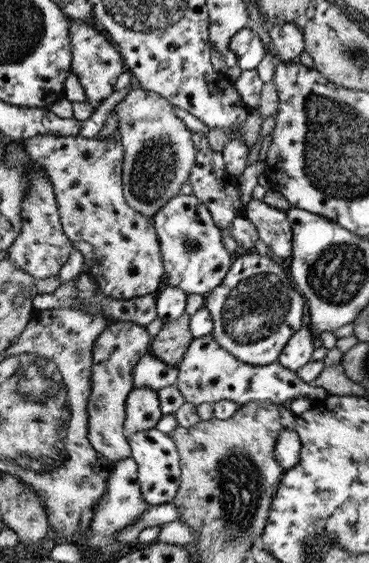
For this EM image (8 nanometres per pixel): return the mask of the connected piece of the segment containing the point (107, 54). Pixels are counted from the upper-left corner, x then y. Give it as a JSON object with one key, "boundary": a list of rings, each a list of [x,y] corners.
{"boundary":[[[68,20],[68,24],[69,46],[71,48],[70,71],[76,75],[78,82],[81,84],[86,95],[85,97],[87,97],[87,102],[99,103],[115,90],[114,83],[117,77],[125,71],[122,57],[117,48],[107,39],[101,30],[91,27],[91,25],[83,25],[84,23],[79,20]]]}

